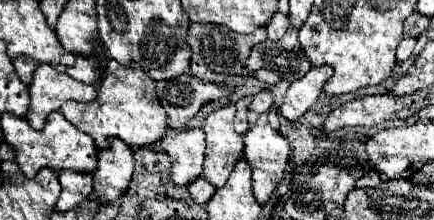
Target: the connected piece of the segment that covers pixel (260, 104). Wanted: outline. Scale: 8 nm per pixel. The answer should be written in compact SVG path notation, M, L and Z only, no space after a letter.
M260 91L258 95L254 95L254 99L252 99L252 105L250 105L250 123L254 125L256 123L256 119L254 117L260 117L262 113L268 113L272 109L272 95L270 95L270 91Z

